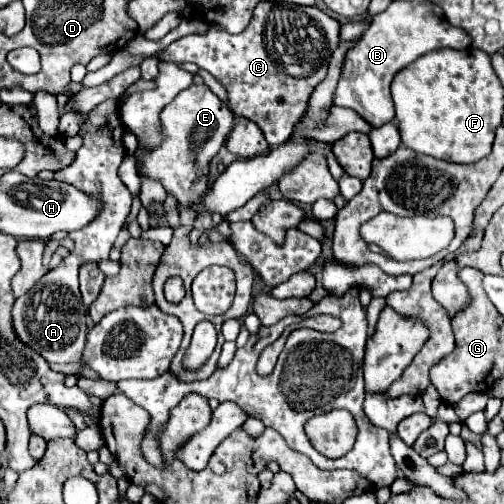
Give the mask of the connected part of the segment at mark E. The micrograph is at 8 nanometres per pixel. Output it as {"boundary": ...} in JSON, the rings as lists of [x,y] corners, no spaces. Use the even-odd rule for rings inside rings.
{"boundary":[[[191,85],[183,89],[169,105],[161,111],[161,125],[167,139],[153,151],[145,151],[141,157],[141,173],[153,179],[159,179],[167,193],[173,193],[177,205],[185,205],[185,201],[193,201],[193,197],[201,197],[207,189],[207,173],[209,161],[223,147],[235,115],[231,109],[207,87],[207,85]]]}

